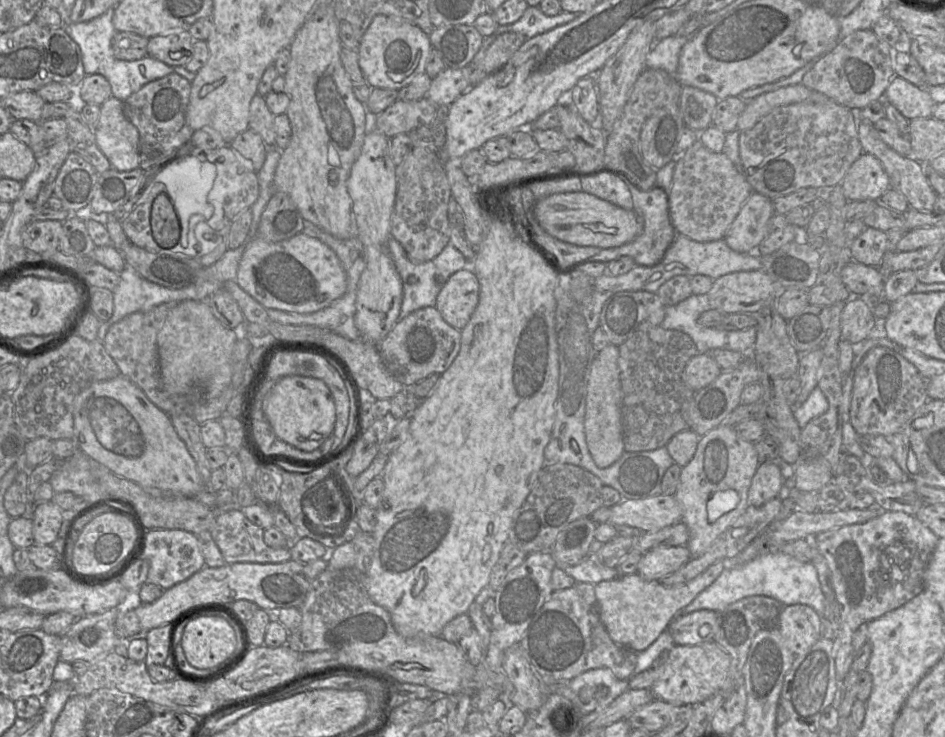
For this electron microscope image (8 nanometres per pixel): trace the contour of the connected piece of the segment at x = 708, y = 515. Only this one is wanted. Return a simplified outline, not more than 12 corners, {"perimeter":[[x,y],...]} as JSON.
{"perimeter":[[700,437],[675,498],[692,557],[748,507],[754,443]]}

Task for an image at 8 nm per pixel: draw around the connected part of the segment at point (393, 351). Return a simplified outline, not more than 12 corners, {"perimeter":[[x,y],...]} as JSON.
{"perimeter":[[436,307],[399,319],[377,345],[404,386],[442,374],[461,331]]}

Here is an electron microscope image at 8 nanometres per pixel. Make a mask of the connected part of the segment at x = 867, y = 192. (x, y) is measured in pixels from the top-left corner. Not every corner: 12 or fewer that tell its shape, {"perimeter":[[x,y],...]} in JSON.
{"perimeter":[[863,152],[845,174],[848,201],[879,201],[890,189],[882,163]]}

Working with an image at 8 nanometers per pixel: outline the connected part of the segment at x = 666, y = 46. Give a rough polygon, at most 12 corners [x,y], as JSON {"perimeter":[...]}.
{"perimeter":[[673,35],[656,41],[646,68],[676,73],[689,37]]}

